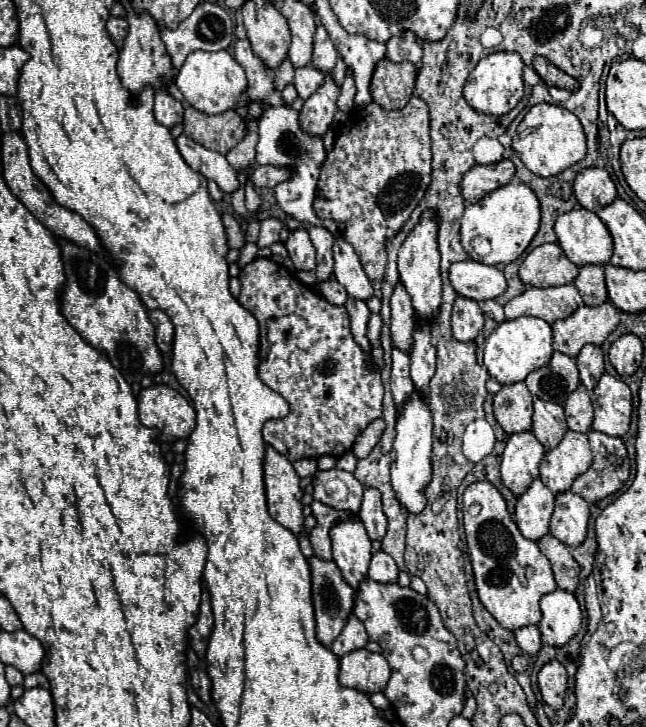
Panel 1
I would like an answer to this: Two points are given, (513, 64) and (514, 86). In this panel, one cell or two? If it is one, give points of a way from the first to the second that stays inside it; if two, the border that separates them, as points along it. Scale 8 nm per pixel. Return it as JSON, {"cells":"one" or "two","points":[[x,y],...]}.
{"cells":"one","points":[[515,75]]}

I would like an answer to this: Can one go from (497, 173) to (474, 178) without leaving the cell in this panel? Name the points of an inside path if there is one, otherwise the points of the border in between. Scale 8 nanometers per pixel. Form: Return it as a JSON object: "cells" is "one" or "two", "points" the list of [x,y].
{"cells":"one","points":[[485,174]]}

